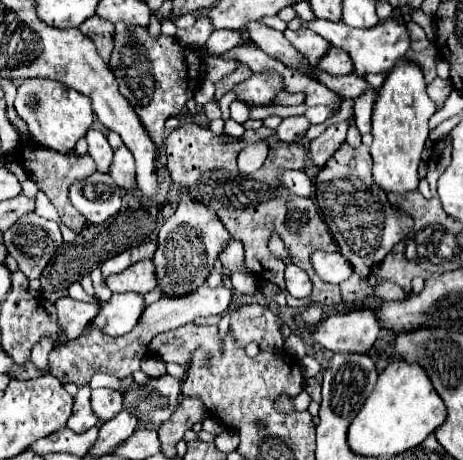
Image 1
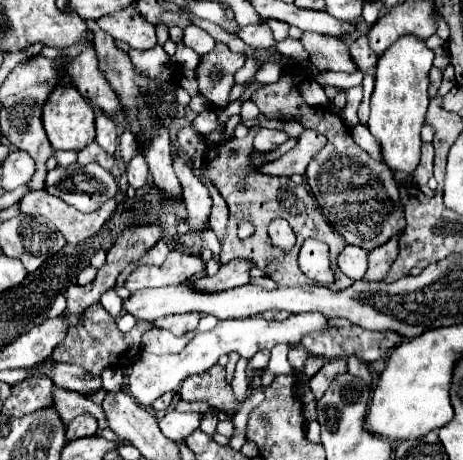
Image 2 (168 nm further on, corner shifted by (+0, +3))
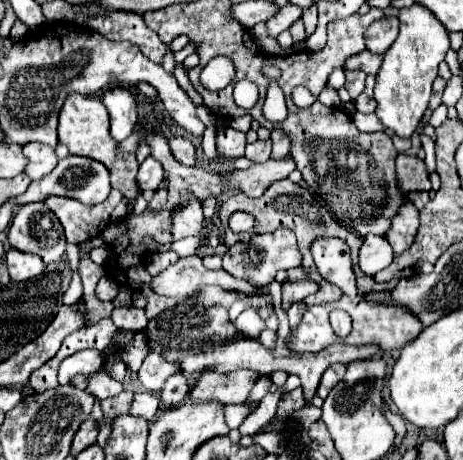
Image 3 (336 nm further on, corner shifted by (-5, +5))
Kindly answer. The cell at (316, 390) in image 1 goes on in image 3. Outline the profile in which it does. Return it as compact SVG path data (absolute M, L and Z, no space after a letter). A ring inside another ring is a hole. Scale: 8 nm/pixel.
M336 363L336 365L328 367L326 373L322 375L322 381L320 381L320 387L318 387L318 395L320 395L322 399L326 399L326 395L330 393L330 389L332 389L338 381L342 381L344 373L346 373L346 365L342 365L342 363Z

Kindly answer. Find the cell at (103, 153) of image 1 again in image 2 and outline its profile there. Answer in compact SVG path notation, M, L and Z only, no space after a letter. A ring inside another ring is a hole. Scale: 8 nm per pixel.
M97 115L95 117L95 129L97 129L97 135L95 135L95 143L109 155L115 153L117 149L117 125L113 123L113 119L109 119L107 115Z

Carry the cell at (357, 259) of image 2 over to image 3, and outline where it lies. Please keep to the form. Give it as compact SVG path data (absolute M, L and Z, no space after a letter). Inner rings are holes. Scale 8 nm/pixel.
M368 235L364 239L358 265L366 275L374 275L374 273L386 269L392 261L394 261L394 251L390 249L390 243L386 241L386 237Z

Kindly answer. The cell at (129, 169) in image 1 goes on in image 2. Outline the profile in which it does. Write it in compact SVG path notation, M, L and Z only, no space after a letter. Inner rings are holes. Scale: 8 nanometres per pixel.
M137 153L137 155L127 163L125 173L127 173L129 185L135 187L135 189L139 189L139 187L143 187L143 185L147 183L147 173L149 173L149 169L147 169L147 163L145 163L145 159L141 157L141 153Z

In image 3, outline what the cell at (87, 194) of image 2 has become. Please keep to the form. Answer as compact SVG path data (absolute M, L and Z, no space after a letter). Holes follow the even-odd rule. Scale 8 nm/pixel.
M68 155L66 159L58 161L58 165L52 173L48 173L46 177L42 177L38 181L32 181L28 191L24 195L20 195L16 201L20 205L24 205L24 203L34 203L34 201L44 201L48 195L62 195L62 197L74 197L86 205L96 205L108 197L110 189L112 189L110 173L102 163L98 163L94 159L86 159L86 157Z

